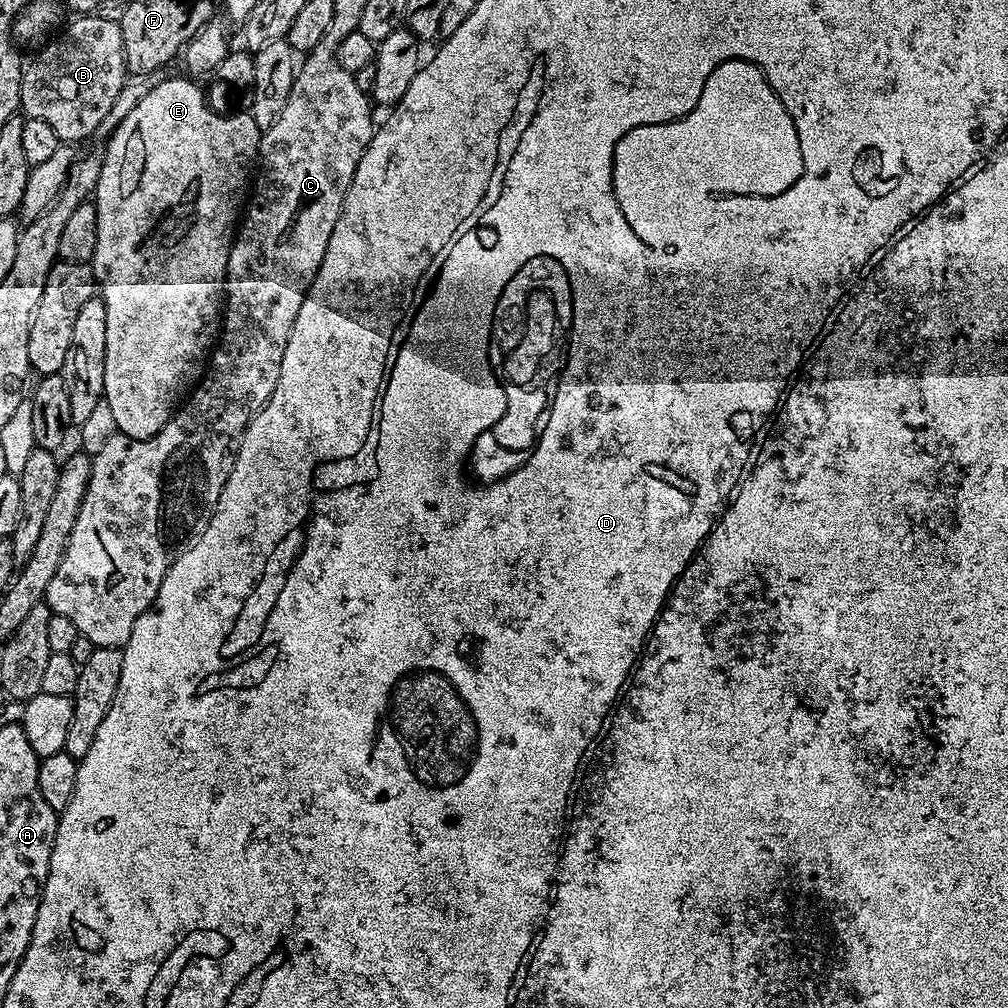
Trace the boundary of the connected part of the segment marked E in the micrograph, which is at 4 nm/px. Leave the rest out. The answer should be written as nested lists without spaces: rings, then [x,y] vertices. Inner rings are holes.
[[[164,80],[153,83],[152,89],[125,120],[107,137],[108,150],[102,154],[102,174],[94,193],[98,210],[98,246],[90,261],[96,276],[98,295],[106,306],[106,374],[104,399],[117,422],[117,433],[135,440],[145,440],[162,430],[166,422],[176,415],[182,401],[196,387],[210,359],[214,341],[222,328],[222,297],[226,292],[228,259],[232,241],[236,239],[238,225],[250,196],[250,181],[254,176],[254,161],[260,150],[260,127],[250,114],[244,116],[219,116],[208,108],[204,92],[192,80]]]

